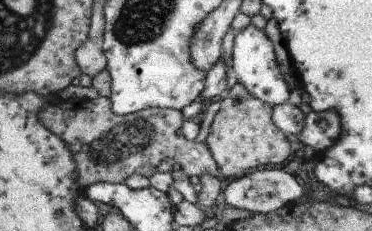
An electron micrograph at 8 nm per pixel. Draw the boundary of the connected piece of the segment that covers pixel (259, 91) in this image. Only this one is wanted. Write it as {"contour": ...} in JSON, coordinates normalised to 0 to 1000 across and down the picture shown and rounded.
{"contour":[[[680,104],[664,108],[659,126],[637,143],[629,165],[621,264],[624,299],[648,355],[691,429],[737,463],[763,450],[782,403],[774,364],[761,346],[761,316],[750,294],[734,186],[710,130],[694,126]]]}

